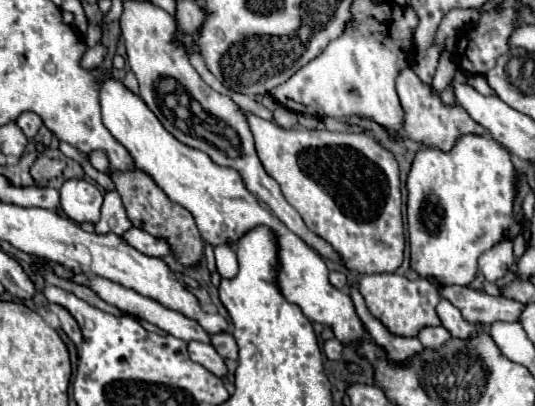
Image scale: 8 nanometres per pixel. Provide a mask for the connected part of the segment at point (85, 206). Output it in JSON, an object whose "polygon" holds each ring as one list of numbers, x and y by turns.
{"polygon":[[66,180,60,188,60,204,66,216,74,222,96,224,100,220,102,192,86,180]]}

